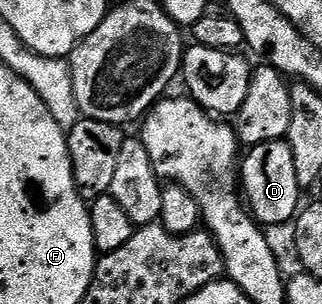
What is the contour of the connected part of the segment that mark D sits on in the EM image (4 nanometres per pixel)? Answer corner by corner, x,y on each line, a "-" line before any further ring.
284,139
266,141
251,148
243,156
238,179
242,184
242,195
246,200
246,206
257,223
271,229
280,227
283,223
291,224
297,218
302,207
302,202
300,203
302,188
295,172
294,153
291,151
291,145

